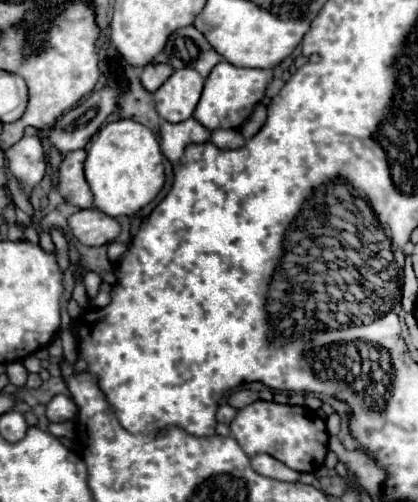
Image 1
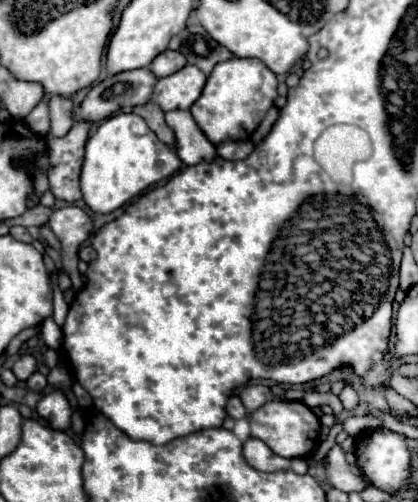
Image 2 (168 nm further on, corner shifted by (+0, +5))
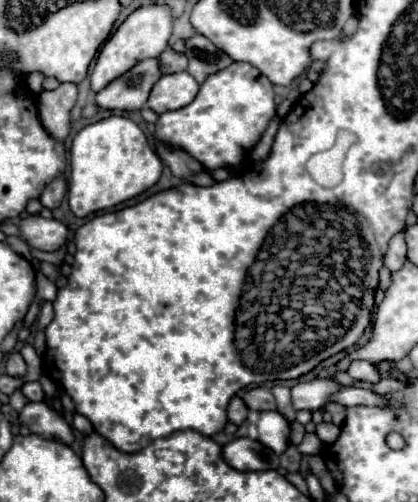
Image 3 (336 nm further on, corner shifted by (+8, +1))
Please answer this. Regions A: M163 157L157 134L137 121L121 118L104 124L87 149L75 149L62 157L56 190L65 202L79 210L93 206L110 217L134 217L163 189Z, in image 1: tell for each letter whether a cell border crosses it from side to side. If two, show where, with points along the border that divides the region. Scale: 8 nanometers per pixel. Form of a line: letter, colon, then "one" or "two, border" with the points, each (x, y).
A: two, border (86, 149), (83, 176), (89, 186), (93, 205)

